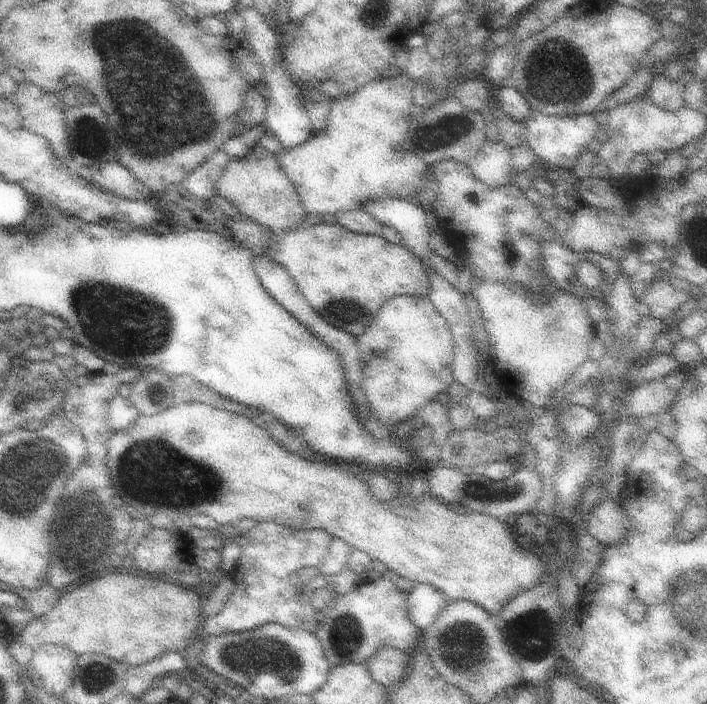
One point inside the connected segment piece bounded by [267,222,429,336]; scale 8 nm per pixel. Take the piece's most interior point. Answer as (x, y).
(346, 277)

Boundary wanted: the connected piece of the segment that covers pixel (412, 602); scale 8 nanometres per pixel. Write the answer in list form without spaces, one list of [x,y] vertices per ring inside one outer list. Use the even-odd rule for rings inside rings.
[[[413,584],[413,588],[405,594],[405,602],[407,614],[415,628],[427,632],[449,600],[441,590],[433,588],[431,584]]]

